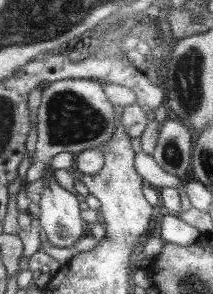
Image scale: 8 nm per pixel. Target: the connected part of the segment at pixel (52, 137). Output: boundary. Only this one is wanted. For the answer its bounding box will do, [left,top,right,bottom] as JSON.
[27,79,117,184]

